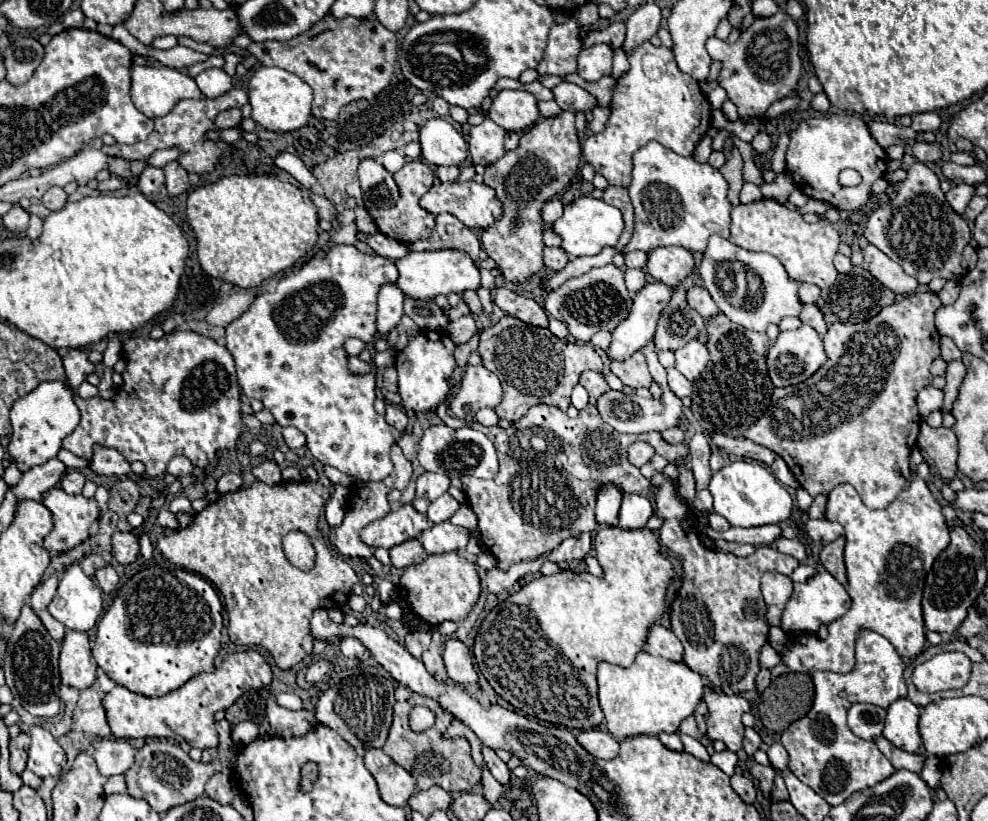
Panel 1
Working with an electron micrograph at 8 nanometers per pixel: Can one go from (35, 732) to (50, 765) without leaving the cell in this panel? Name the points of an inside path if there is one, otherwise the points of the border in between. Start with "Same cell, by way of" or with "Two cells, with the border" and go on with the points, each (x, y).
Same cell, by way of (47, 753)

